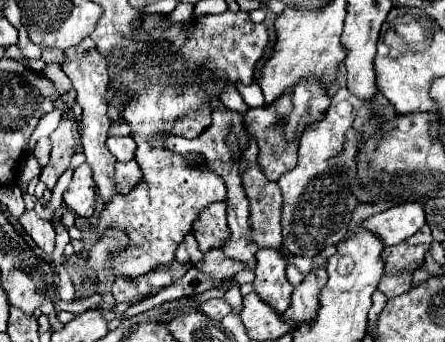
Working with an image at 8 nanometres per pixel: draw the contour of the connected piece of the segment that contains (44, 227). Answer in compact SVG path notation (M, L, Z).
M24 211L24 215L18 219L22 229L34 239L34 243L46 253L46 255L52 255L54 251L54 239L56 239L56 233L54 233L54 227L52 223L40 219L36 215L36 211Z

